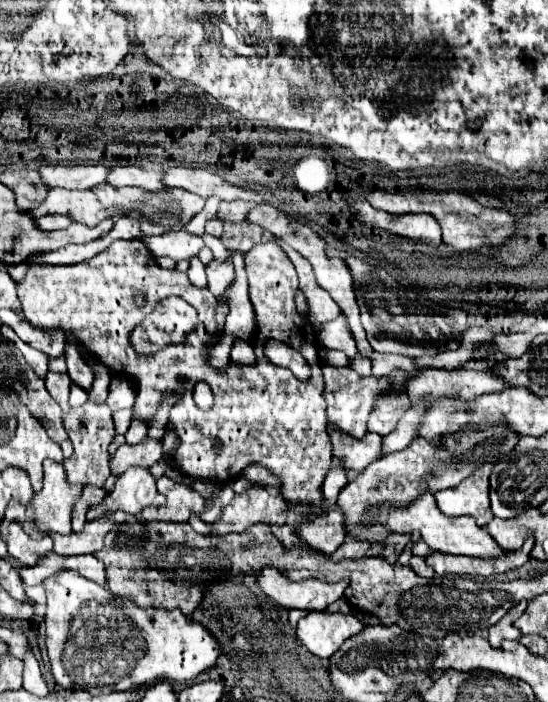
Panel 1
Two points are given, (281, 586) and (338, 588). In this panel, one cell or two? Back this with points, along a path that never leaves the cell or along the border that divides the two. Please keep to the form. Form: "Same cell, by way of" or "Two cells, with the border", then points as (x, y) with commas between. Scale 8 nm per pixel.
Same cell, by way of (310, 590)

